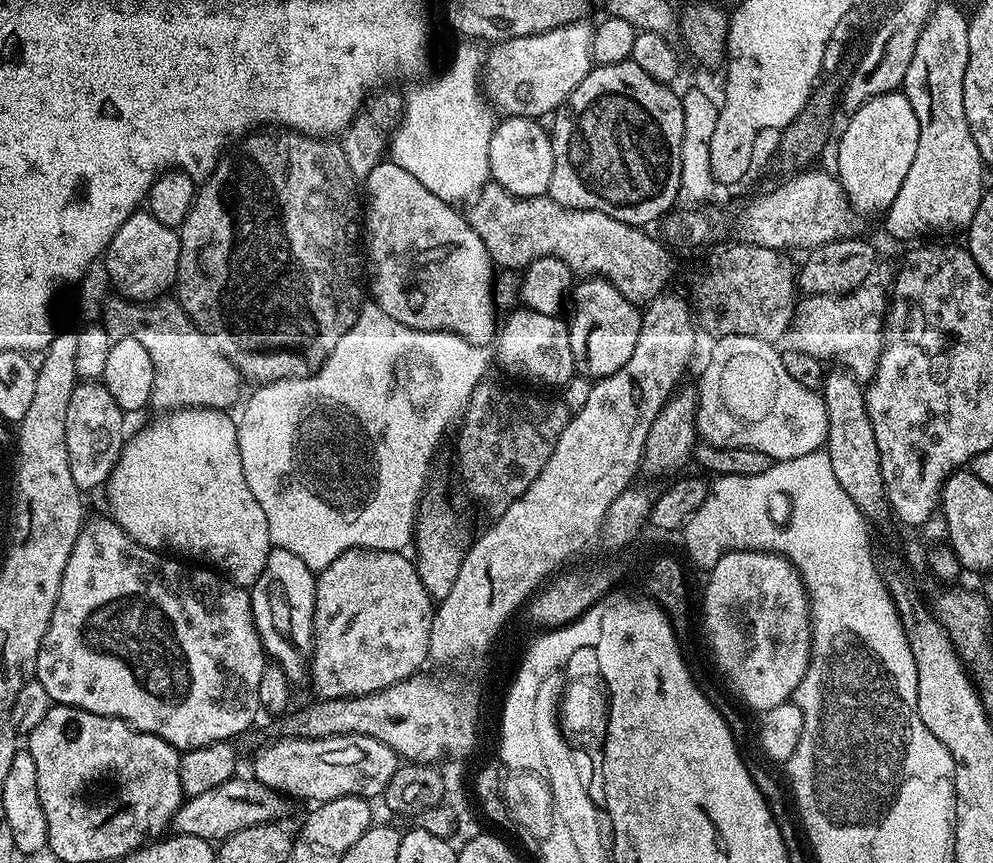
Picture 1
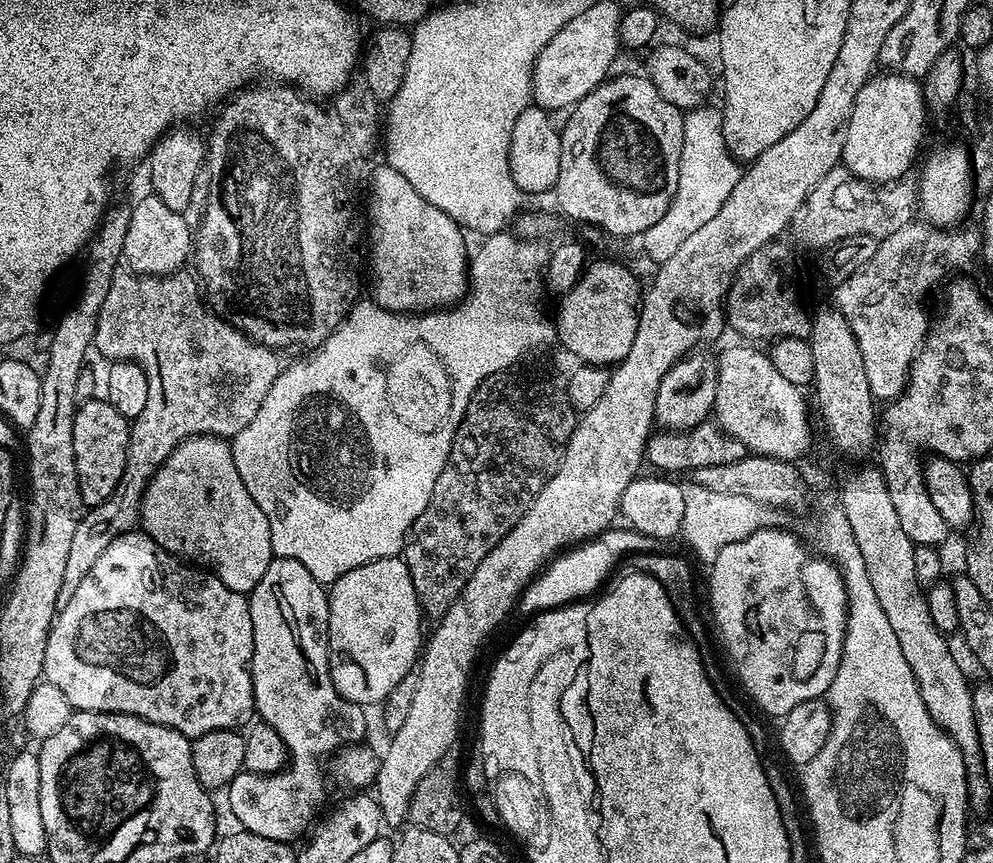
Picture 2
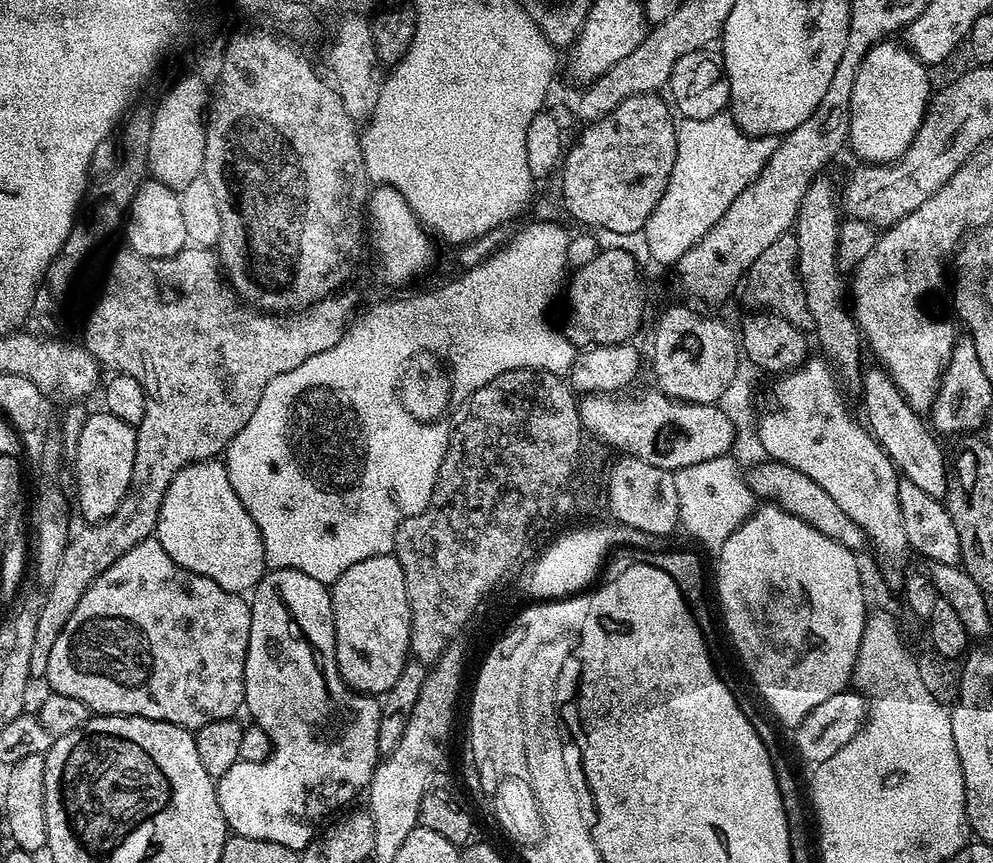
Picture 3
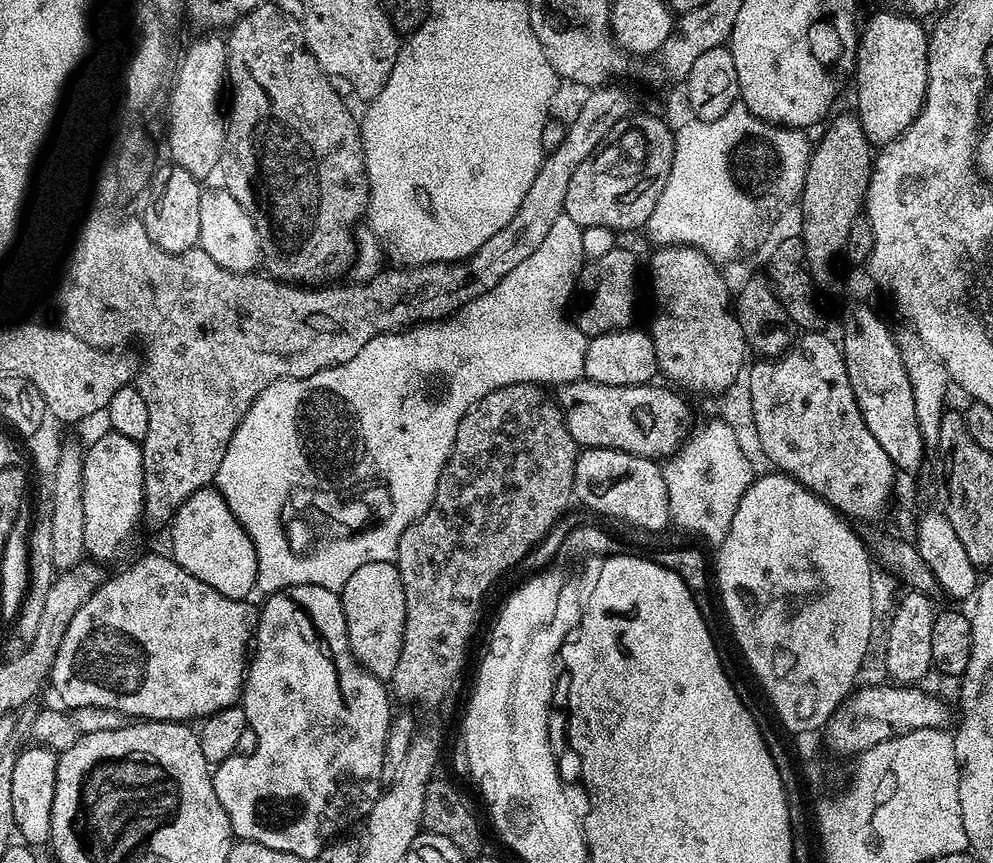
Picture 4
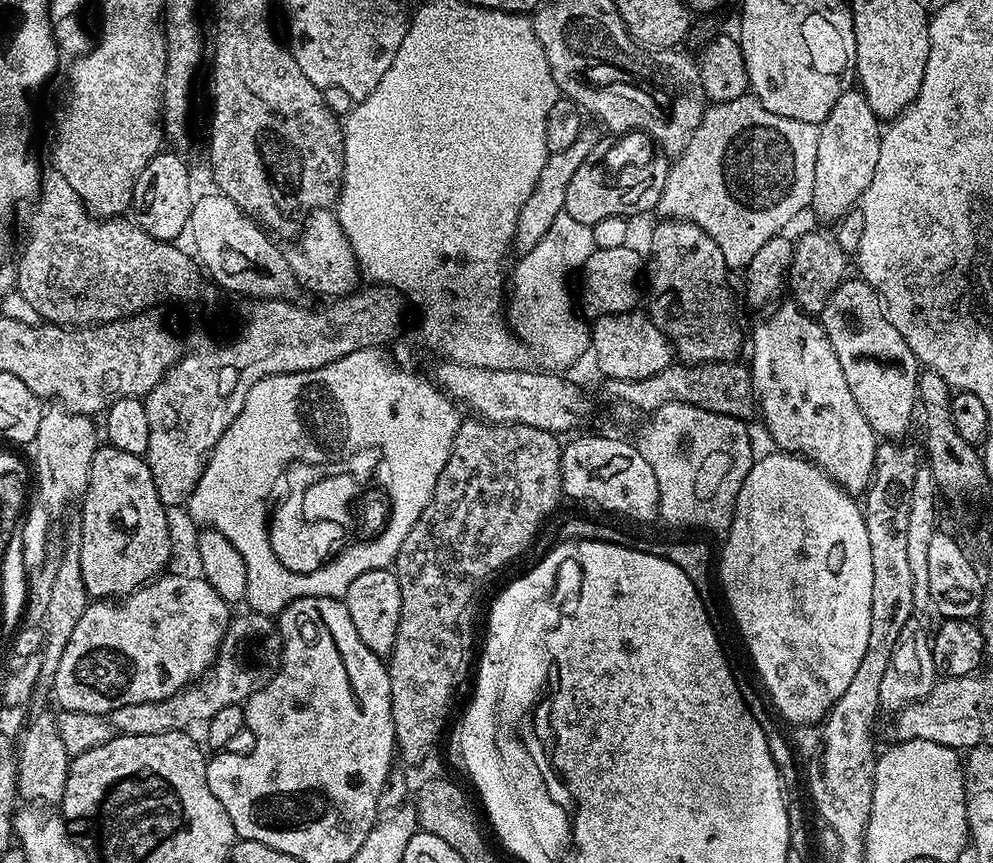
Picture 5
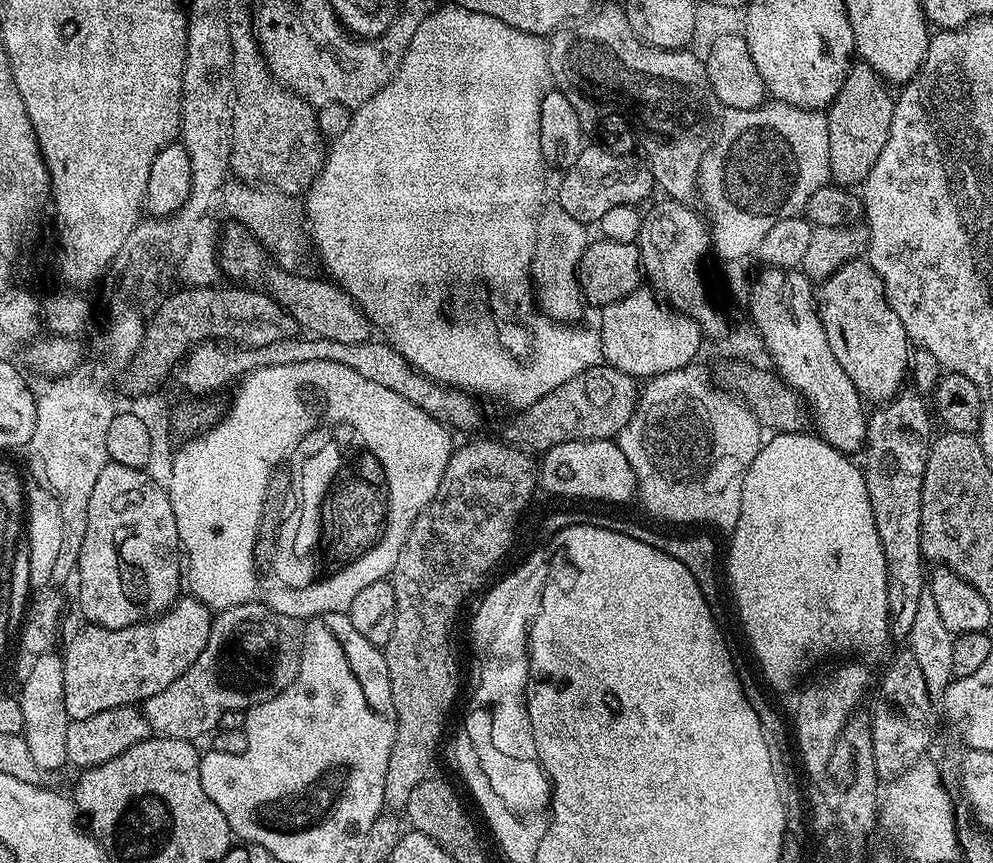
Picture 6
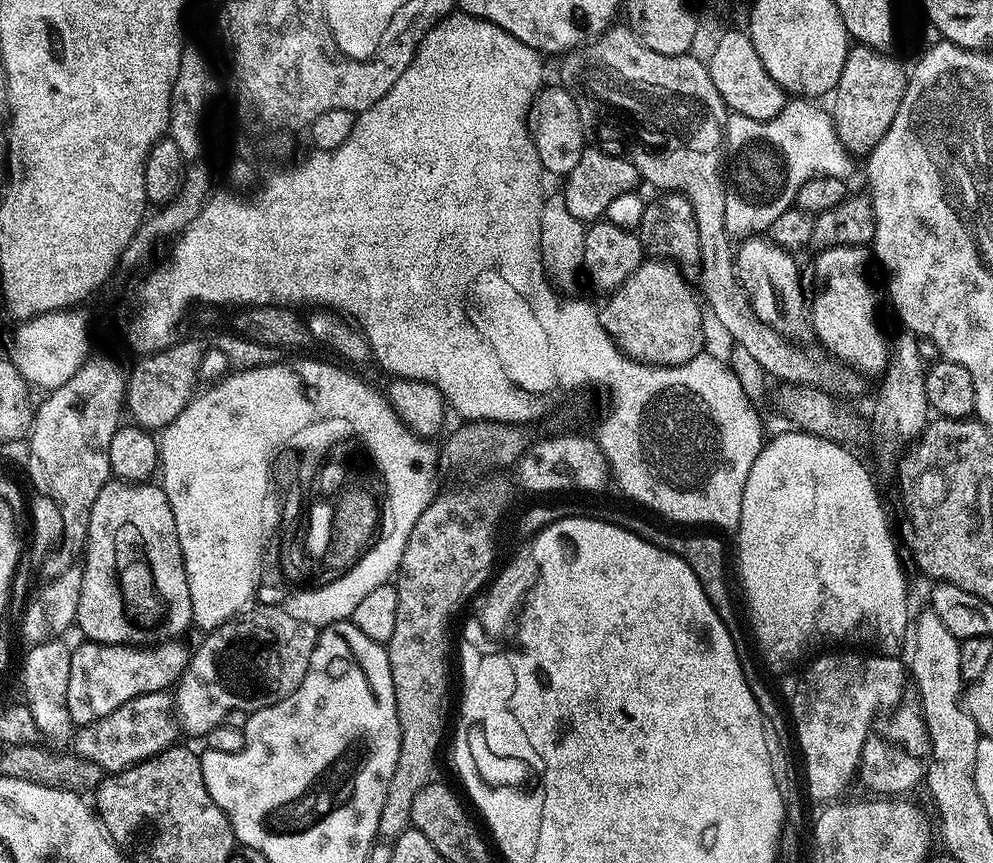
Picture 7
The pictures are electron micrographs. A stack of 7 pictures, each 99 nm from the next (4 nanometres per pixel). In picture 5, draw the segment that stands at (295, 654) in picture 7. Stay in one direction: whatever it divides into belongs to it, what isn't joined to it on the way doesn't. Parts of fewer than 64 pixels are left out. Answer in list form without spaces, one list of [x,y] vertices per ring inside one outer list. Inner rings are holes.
[[[251,610],[245,611],[245,616],[233,615],[228,622],[228,629],[224,635],[224,641],[220,643],[220,650],[216,653],[216,659],[212,662],[212,667],[196,681],[189,684],[178,694],[174,694],[165,700],[158,702],[146,702],[138,704],[123,704],[111,709],[107,713],[106,719],[117,733],[130,736],[145,736],[146,734],[162,734],[163,732],[182,732],[191,729],[191,724],[206,722],[218,710],[223,710],[225,706],[243,705],[247,702],[261,684],[267,684],[273,672],[280,666],[280,637],[276,630],[273,617],[263,616],[261,612]]]

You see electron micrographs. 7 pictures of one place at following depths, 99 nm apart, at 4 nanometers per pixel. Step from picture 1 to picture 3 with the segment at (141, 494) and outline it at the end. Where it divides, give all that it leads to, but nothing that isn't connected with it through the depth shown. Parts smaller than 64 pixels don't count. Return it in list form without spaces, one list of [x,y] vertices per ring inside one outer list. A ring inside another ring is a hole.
[[[219,459],[188,464],[168,484],[160,503],[160,518],[156,521],[154,539],[178,562],[178,566],[197,572],[222,586],[222,590],[248,594],[260,583],[266,571],[264,542],[254,518],[250,516],[228,477],[228,469]]]

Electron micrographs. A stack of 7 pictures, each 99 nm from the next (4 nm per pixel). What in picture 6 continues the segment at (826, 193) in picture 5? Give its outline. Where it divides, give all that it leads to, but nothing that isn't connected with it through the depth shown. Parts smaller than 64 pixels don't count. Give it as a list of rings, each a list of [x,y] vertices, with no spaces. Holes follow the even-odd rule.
[[[856,62],[851,65],[846,74],[846,78],[842,82],[842,86],[838,90],[838,94],[833,98],[830,107],[827,109],[828,117],[828,133],[830,134],[830,170],[832,171],[831,179],[841,186],[856,186],[868,179],[870,170],[874,166],[874,162],[878,162],[878,154],[882,154],[882,146],[886,146],[886,138],[890,138],[890,122],[892,121],[892,106],[894,103],[893,93],[890,91],[889,85],[877,74],[869,64]]]

